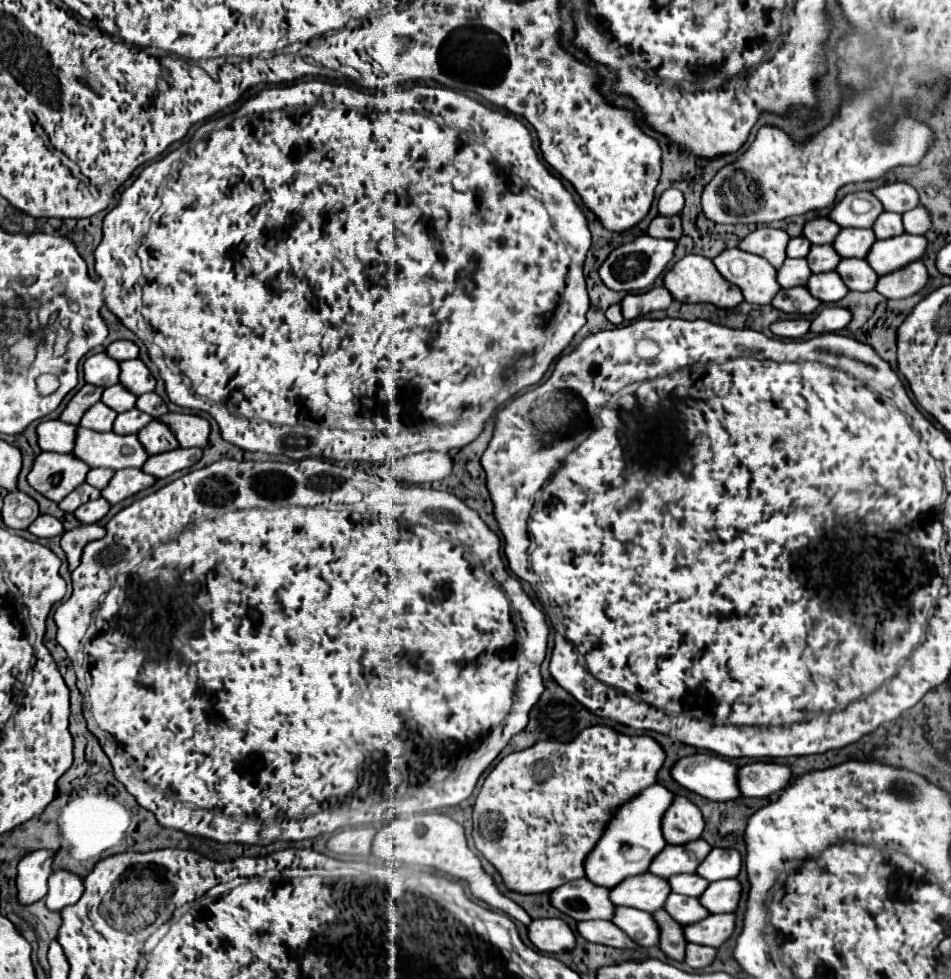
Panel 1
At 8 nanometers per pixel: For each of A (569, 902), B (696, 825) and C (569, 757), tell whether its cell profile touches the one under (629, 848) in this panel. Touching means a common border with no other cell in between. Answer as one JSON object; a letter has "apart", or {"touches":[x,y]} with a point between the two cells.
{"A":{"touches":[595,883]},"B":{"touches":[662,818]},"C":{"touches":[610,821]}}

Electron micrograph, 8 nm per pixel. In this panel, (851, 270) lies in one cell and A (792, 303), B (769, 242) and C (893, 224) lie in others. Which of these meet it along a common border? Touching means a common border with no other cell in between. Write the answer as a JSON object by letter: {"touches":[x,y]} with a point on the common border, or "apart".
{"A":"apart","B":"apart","C":"apart"}

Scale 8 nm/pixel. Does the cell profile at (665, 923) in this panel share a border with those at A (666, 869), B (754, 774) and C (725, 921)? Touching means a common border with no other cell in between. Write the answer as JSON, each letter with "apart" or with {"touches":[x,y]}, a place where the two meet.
{"A":"apart","B":"apart","C":{"touches":[684,935]}}

